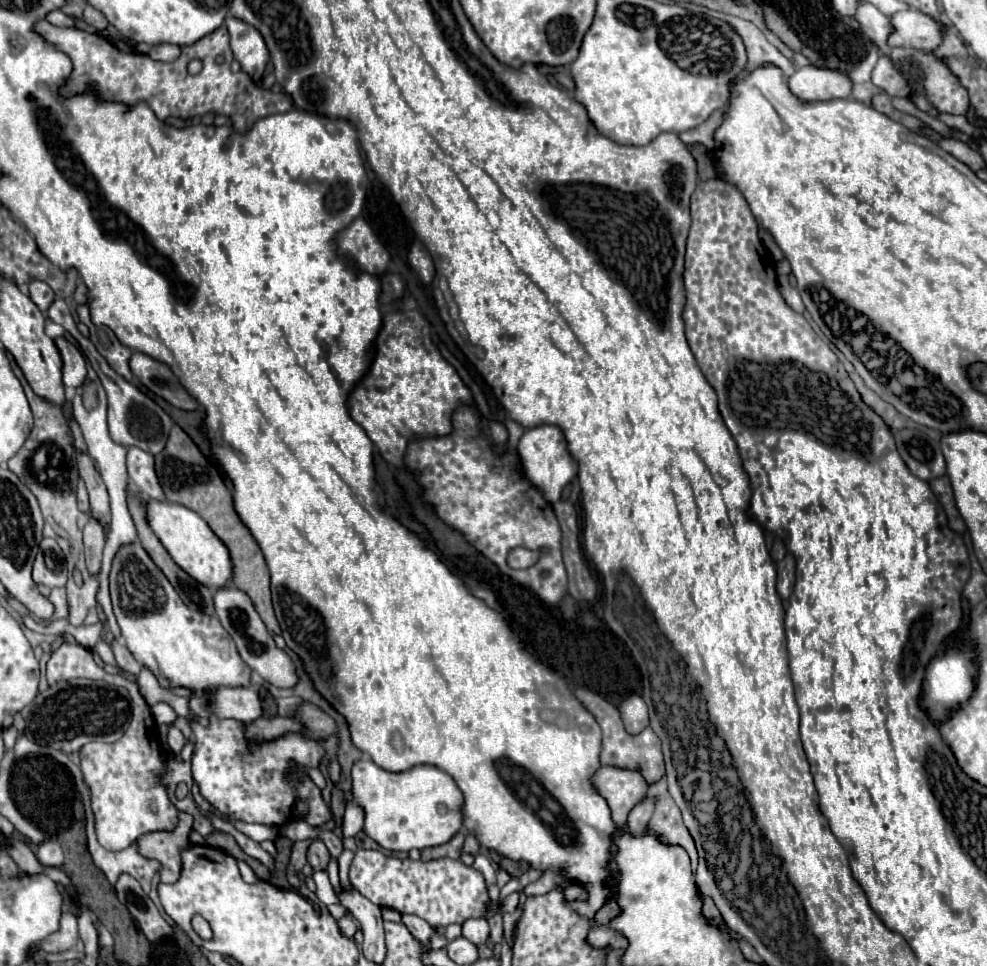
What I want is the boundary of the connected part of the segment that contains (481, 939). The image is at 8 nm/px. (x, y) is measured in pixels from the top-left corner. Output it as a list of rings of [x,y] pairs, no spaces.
[[[478,917],[478,919],[468,919],[462,923],[462,935],[472,941],[474,945],[482,945],[486,943],[488,935],[490,935],[490,929],[488,929],[488,921],[484,917]]]

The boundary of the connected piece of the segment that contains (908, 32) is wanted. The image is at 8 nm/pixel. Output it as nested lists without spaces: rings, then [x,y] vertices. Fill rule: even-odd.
[[[906,9],[890,15],[892,33],[888,35],[890,47],[906,47],[906,49],[924,49],[932,51],[940,45],[940,29],[938,21],[932,17],[924,17],[924,13],[916,13],[916,9]]]

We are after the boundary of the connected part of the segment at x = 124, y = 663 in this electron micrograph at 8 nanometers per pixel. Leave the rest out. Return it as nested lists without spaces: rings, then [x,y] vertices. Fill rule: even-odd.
[[[114,641],[112,651],[114,651],[114,655],[116,655],[116,663],[118,663],[122,669],[132,671],[132,673],[138,673],[138,671],[142,669],[142,665],[140,665],[136,659],[132,659],[130,651],[128,651],[124,645],[120,645],[120,643],[116,643],[116,641]]]

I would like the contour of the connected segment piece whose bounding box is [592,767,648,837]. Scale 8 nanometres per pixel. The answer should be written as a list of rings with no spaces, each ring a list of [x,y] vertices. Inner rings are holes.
[[[600,767],[592,775],[592,785],[596,791],[606,799],[612,821],[614,821],[614,835],[622,835],[622,827],[626,825],[626,817],[630,809],[640,803],[646,795],[646,781],[638,771],[626,771],[616,767]]]

